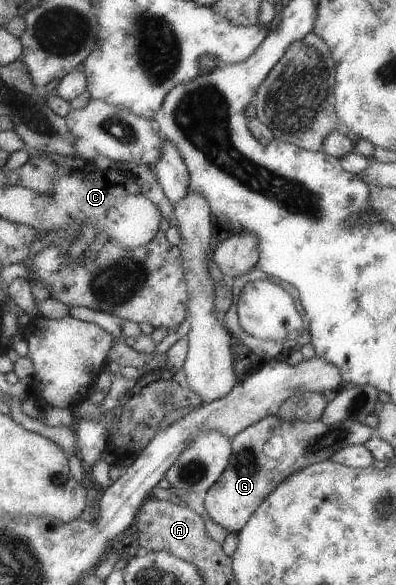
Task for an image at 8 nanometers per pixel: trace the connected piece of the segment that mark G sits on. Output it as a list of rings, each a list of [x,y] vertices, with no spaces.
[[[266,413],[260,421],[244,427],[230,438],[228,464],[202,496],[208,519],[220,524],[228,533],[238,533],[245,528],[246,521],[249,521],[262,501],[292,473],[329,460],[334,453],[348,445],[365,443],[372,432],[370,427],[350,421],[350,418],[342,423],[325,425],[319,420],[286,420],[274,413]]]

